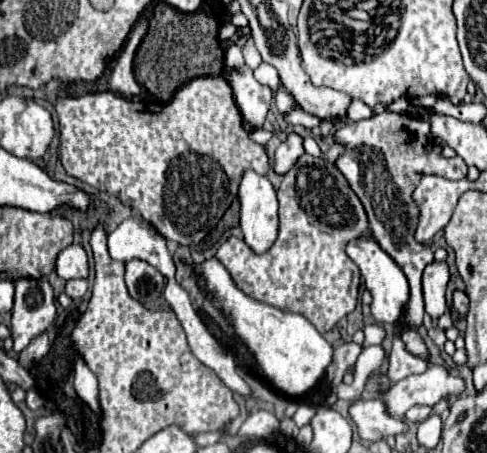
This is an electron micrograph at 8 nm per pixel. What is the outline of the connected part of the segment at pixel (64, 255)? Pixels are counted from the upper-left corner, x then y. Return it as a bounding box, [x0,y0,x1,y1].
[56,245,88,279]

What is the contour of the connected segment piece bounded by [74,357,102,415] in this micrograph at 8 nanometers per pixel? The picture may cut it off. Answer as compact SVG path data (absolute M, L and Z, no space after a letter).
M78 357L76 365L74 365L74 387L78 397L96 413L100 415L100 401L98 401L98 381L94 377L94 373L90 373L90 369L86 367L86 363Z

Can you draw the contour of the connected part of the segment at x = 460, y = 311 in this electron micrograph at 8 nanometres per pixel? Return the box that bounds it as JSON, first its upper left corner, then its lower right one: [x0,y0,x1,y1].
[452,291,468,317]

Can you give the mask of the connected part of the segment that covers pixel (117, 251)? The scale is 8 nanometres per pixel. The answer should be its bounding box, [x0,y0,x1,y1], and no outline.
[108,213,176,279]

